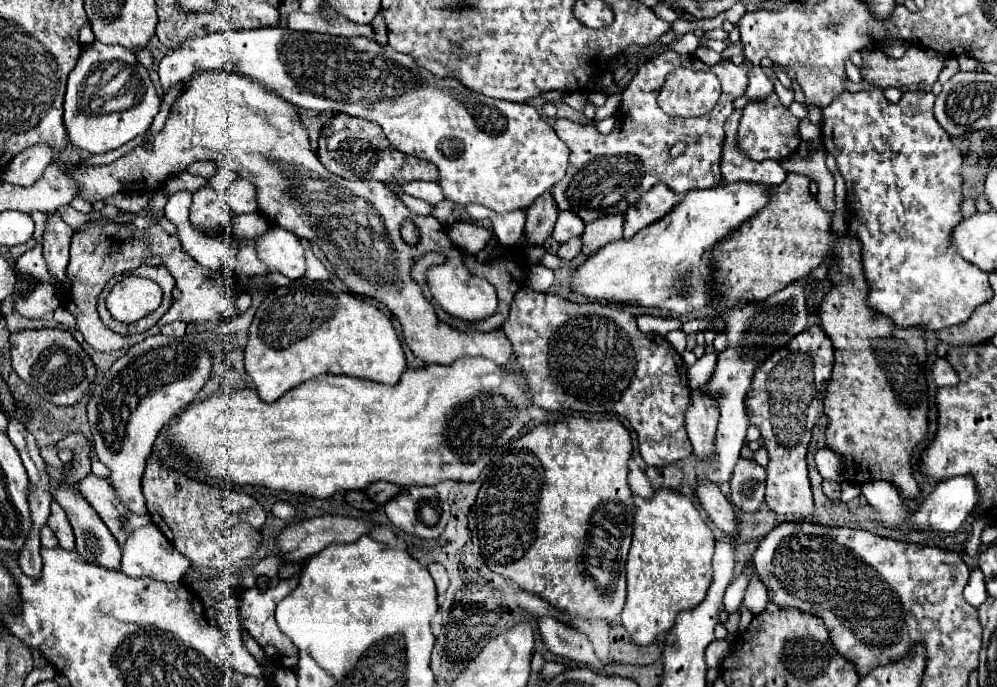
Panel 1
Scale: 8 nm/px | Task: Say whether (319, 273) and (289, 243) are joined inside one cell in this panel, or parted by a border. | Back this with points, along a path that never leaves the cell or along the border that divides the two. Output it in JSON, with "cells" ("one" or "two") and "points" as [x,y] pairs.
{"cells":"two","points":[[300,237],[300,243],[303,247],[306,260],[306,272],[304,277]]}

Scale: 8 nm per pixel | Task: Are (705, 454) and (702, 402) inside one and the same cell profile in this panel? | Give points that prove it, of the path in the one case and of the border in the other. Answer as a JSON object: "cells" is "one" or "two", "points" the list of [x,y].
{"cells":"one","points":[[697,428]]}

